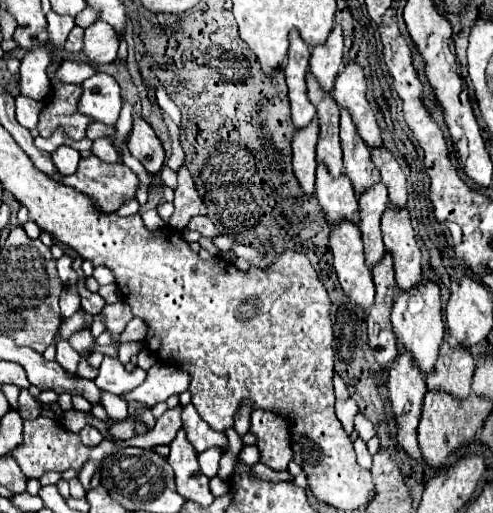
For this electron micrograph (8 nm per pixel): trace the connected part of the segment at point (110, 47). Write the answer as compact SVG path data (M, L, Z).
M95 22L85 30L83 54L93 66L115 62L117 48L119 48L119 42L117 42L115 30L109 24Z

